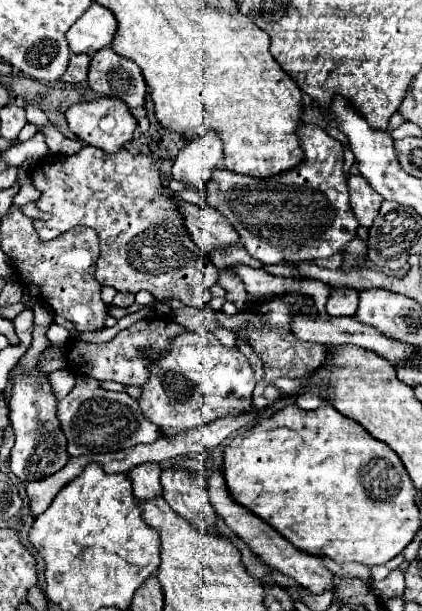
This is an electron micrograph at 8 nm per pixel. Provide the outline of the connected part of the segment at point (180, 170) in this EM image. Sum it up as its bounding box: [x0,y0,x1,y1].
[173,132,223,190]

